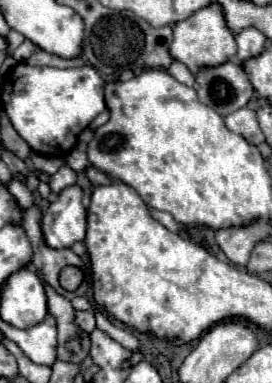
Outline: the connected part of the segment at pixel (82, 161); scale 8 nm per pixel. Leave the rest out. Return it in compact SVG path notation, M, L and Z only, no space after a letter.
M72 149L72 151L66 155L66 163L68 163L74 171L82 171L82 169L86 169L86 167L90 165L86 153L80 151L80 149Z

